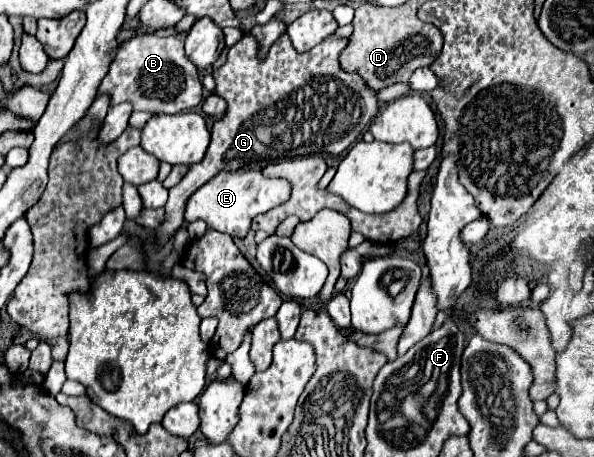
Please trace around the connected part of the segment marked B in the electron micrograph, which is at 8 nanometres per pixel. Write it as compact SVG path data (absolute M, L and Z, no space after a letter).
M146 31L120 43L106 77L100 81L98 95L108 95L110 107L128 101L134 111L180 113L194 109L202 101L202 83L198 69L184 55L182 39L158 37Z

